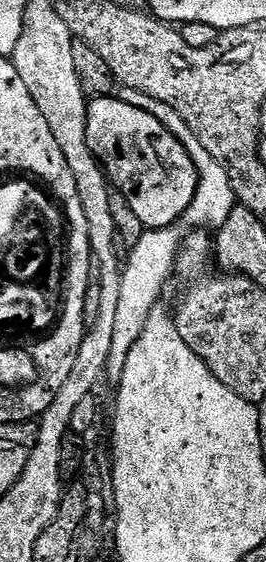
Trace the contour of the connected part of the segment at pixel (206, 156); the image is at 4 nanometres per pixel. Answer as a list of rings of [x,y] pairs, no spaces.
[[[126,86],[116,91],[115,97],[123,104],[131,104],[131,108],[143,108],[143,112],[151,112],[151,116],[155,116],[155,120],[159,120],[159,124],[163,124],[163,128],[167,128],[167,132],[171,132],[171,136],[175,136],[187,148],[197,169],[197,191],[185,213],[184,225],[189,225],[189,228],[220,228],[227,216],[231,216],[235,205],[231,180],[227,180],[223,164],[219,164],[219,160],[215,160],[215,156],[211,156],[211,152],[207,152],[203,144],[199,144],[199,136],[195,136],[191,128],[187,128],[183,116],[179,116],[179,112],[172,110],[168,104],[163,104],[163,100],[155,100],[143,92],[135,92],[135,88]]]

